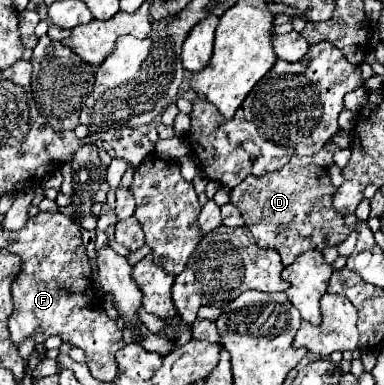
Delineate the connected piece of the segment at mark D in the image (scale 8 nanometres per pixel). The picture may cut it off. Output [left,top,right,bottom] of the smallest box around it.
[231,156,349,266]

